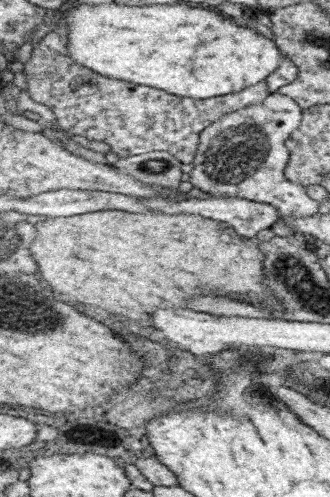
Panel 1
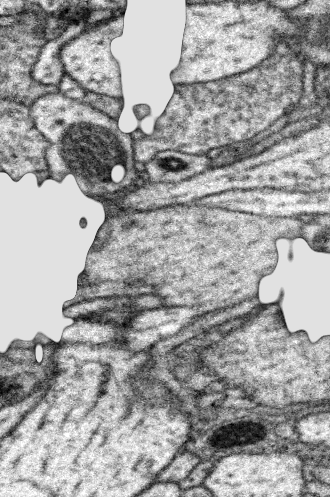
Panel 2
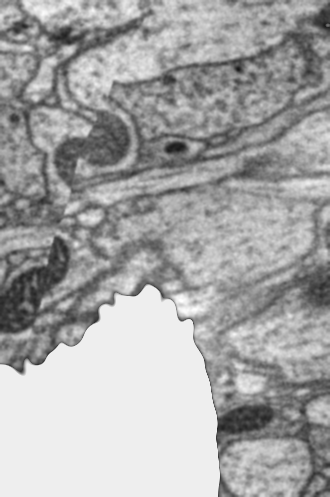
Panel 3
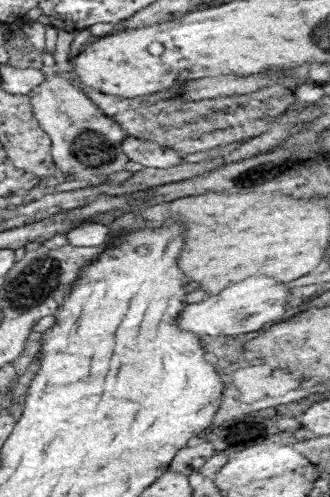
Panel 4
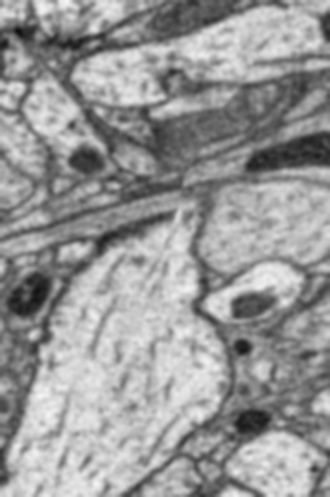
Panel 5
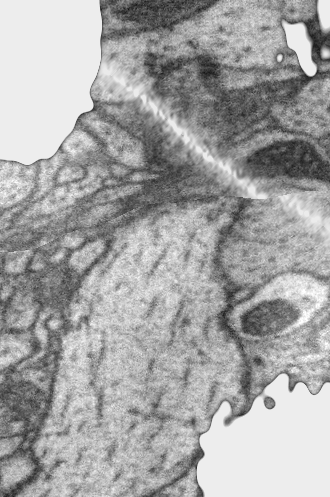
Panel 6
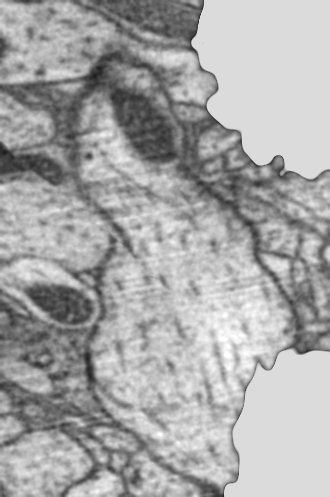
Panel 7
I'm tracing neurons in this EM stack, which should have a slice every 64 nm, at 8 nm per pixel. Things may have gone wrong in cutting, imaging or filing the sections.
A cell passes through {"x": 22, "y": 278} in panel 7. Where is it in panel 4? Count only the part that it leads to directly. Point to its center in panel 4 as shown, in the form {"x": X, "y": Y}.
{"x": 244, "y": 308}

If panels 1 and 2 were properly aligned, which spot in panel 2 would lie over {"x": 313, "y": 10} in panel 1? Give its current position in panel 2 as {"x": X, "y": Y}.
{"x": 16, "y": 10}

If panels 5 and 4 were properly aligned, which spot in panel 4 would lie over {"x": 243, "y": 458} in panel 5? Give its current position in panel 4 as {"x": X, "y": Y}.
{"x": 237, "y": 470}

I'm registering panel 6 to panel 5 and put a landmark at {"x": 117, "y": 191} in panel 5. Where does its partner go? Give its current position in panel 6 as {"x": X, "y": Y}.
{"x": 117, "y": 187}

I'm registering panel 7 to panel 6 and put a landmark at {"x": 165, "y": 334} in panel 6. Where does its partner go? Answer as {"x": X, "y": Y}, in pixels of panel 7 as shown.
{"x": 173, "y": 321}

